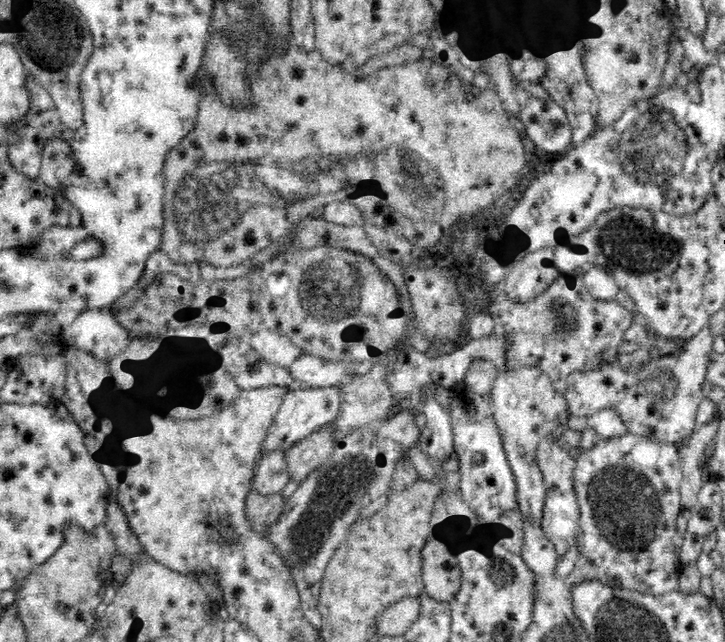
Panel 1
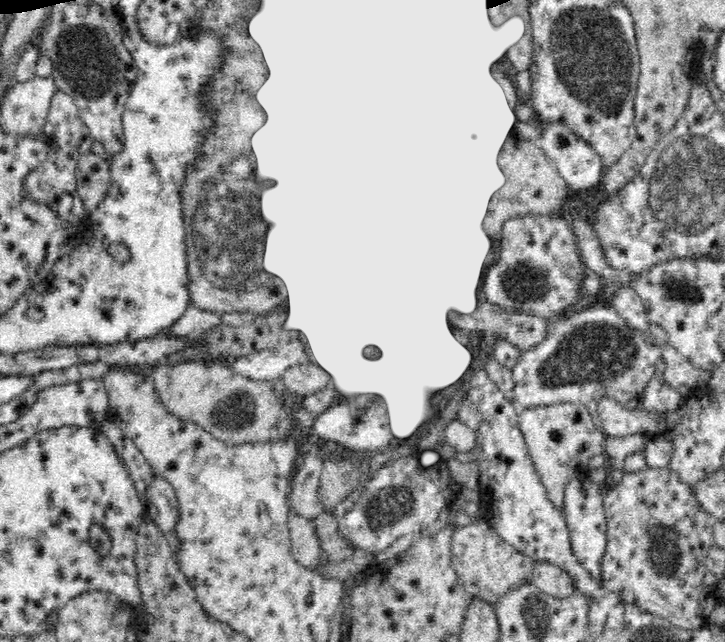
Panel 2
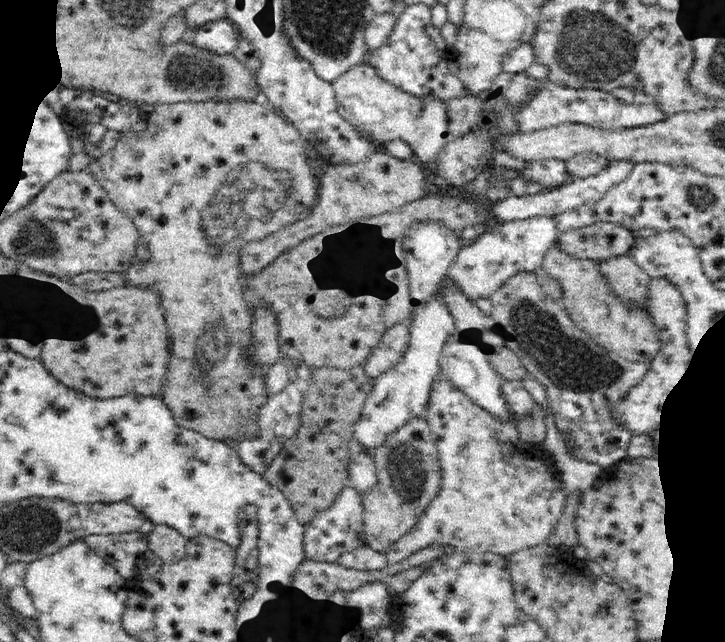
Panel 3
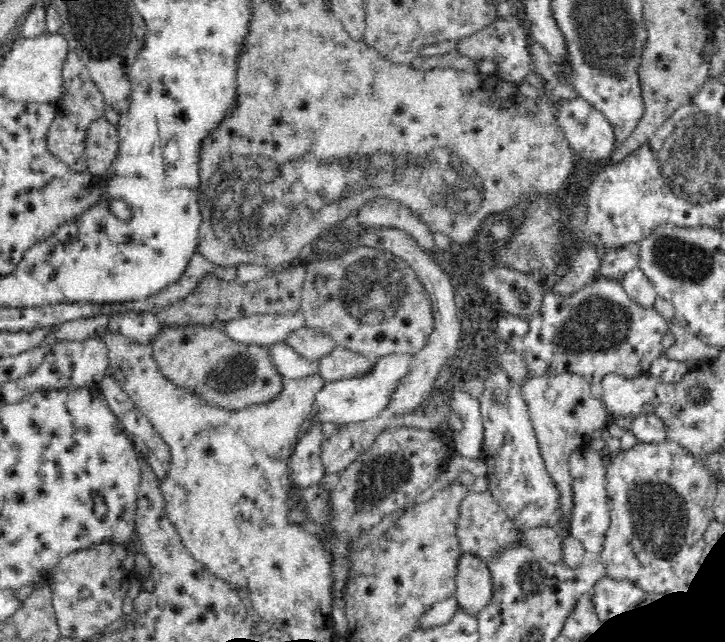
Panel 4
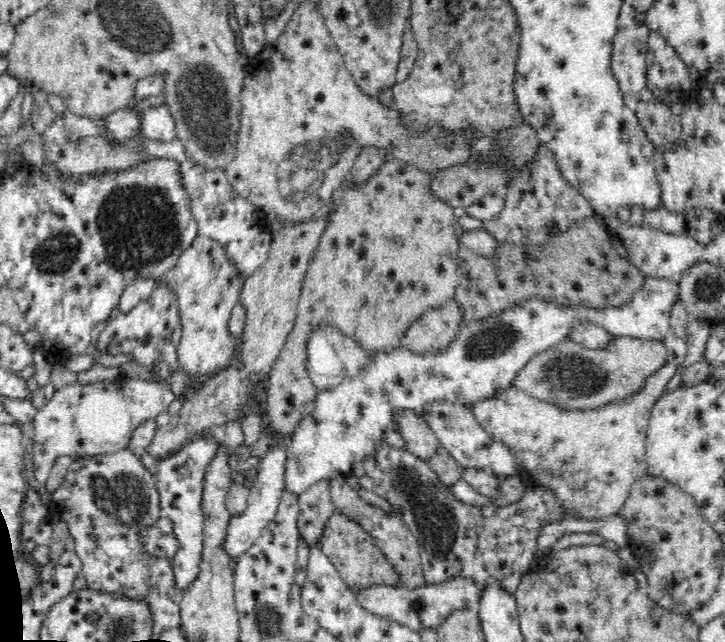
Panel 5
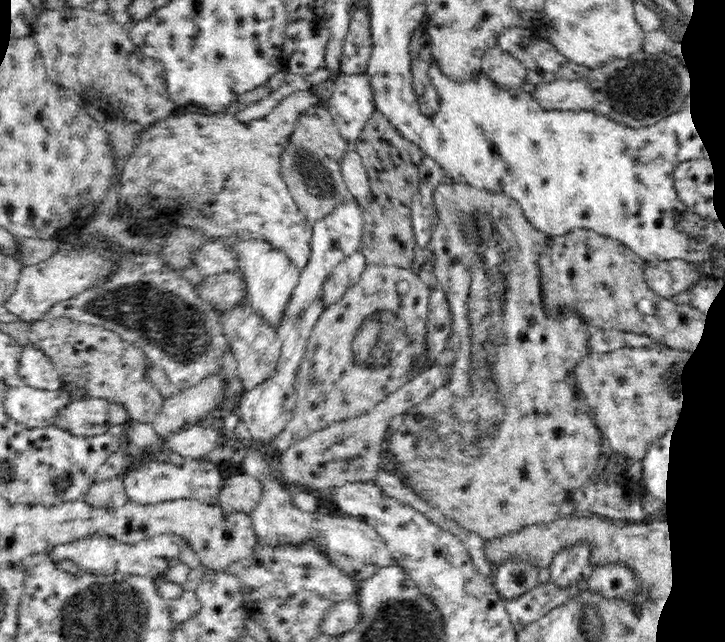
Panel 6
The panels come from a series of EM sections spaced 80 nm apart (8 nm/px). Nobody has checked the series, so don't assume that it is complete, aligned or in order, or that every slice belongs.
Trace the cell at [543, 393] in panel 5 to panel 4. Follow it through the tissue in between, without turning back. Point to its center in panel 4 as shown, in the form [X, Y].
[201, 358]

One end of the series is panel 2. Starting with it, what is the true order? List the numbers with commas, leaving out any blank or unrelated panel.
2, 4, 1, 6, 3, 5

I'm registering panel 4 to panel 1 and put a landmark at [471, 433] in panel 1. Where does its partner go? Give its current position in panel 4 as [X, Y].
[506, 437]

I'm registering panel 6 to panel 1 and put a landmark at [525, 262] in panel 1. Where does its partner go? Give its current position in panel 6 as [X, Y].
[381, 542]

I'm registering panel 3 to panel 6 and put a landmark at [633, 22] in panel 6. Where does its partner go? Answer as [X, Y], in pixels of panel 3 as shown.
[33, 594]

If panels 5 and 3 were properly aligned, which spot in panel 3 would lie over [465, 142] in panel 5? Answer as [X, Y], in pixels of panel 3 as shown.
[203, 359]

